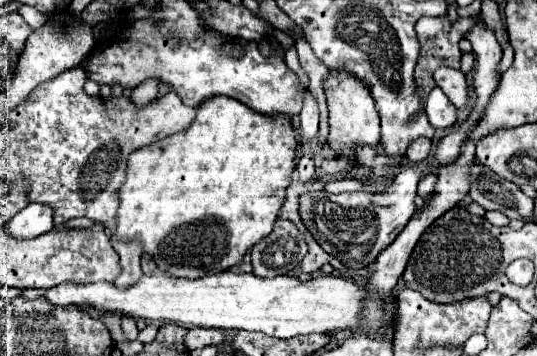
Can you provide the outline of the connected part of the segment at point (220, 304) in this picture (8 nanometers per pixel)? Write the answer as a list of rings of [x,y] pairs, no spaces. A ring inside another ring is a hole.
[[[226,270],[198,280],[172,278],[160,272],[142,274],[142,278],[128,288],[118,288],[112,282],[62,282],[48,288],[44,298],[54,306],[88,306],[104,314],[112,312],[134,320],[148,320],[150,324],[172,322],[180,326],[254,330],[276,338],[294,338],[312,332],[356,330],[362,294],[366,294],[362,286],[338,276],[316,276],[300,282],[294,276],[258,278],[254,274]]]

